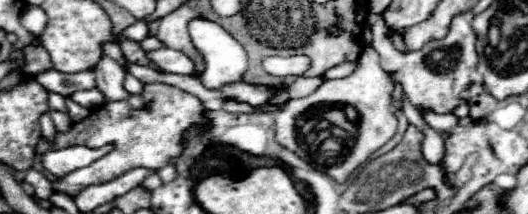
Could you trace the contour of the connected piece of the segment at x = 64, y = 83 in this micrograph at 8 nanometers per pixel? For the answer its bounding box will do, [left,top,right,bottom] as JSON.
[36,70,94,96]

